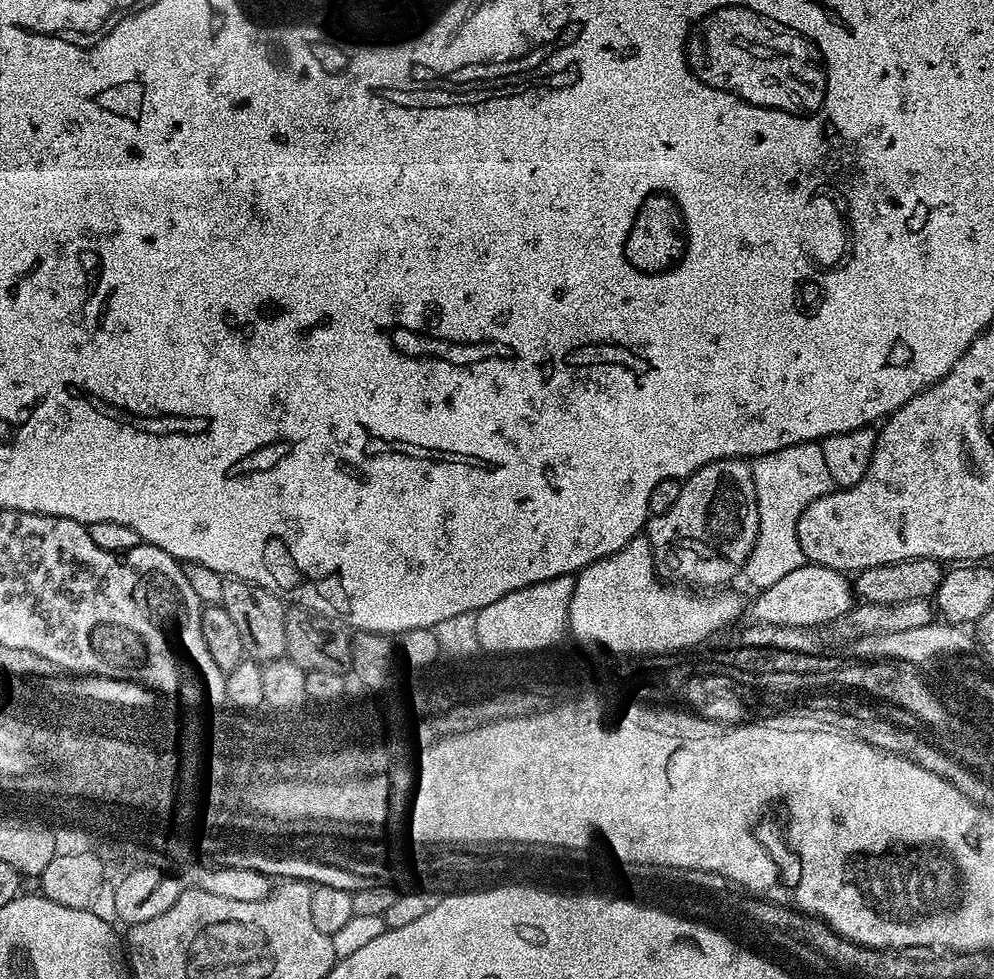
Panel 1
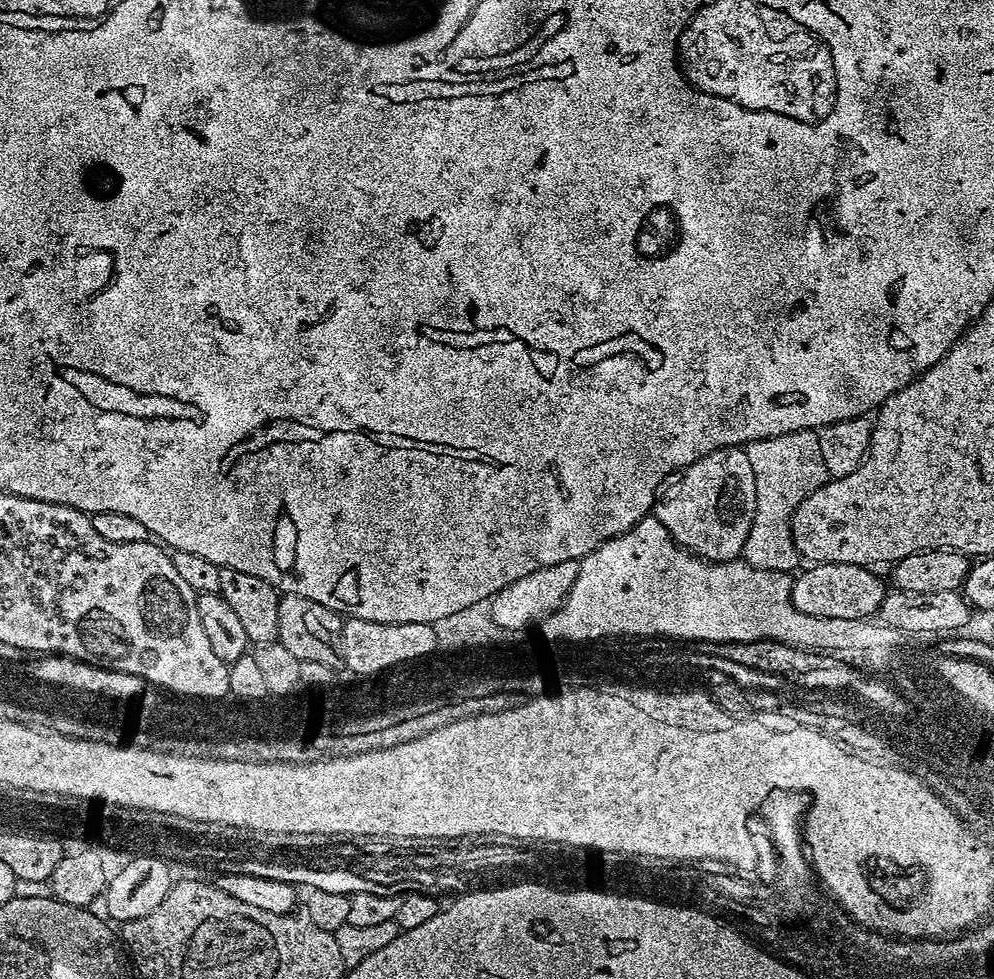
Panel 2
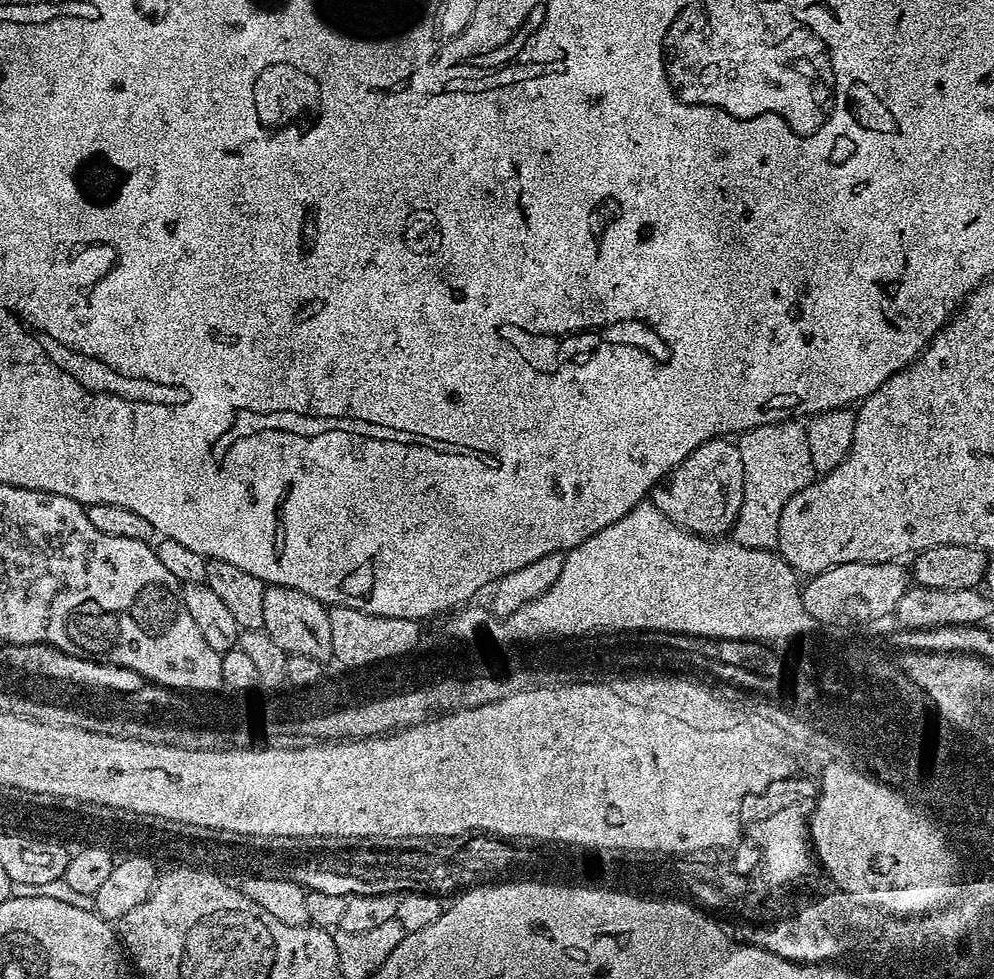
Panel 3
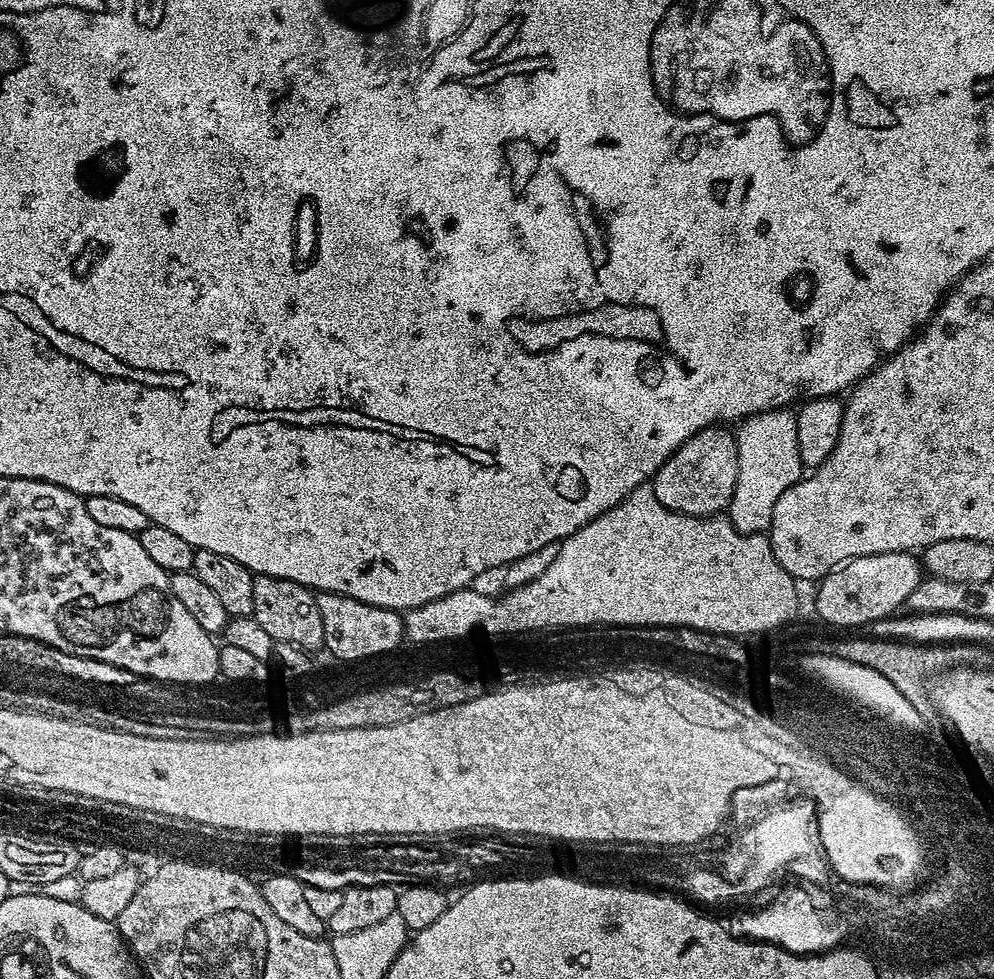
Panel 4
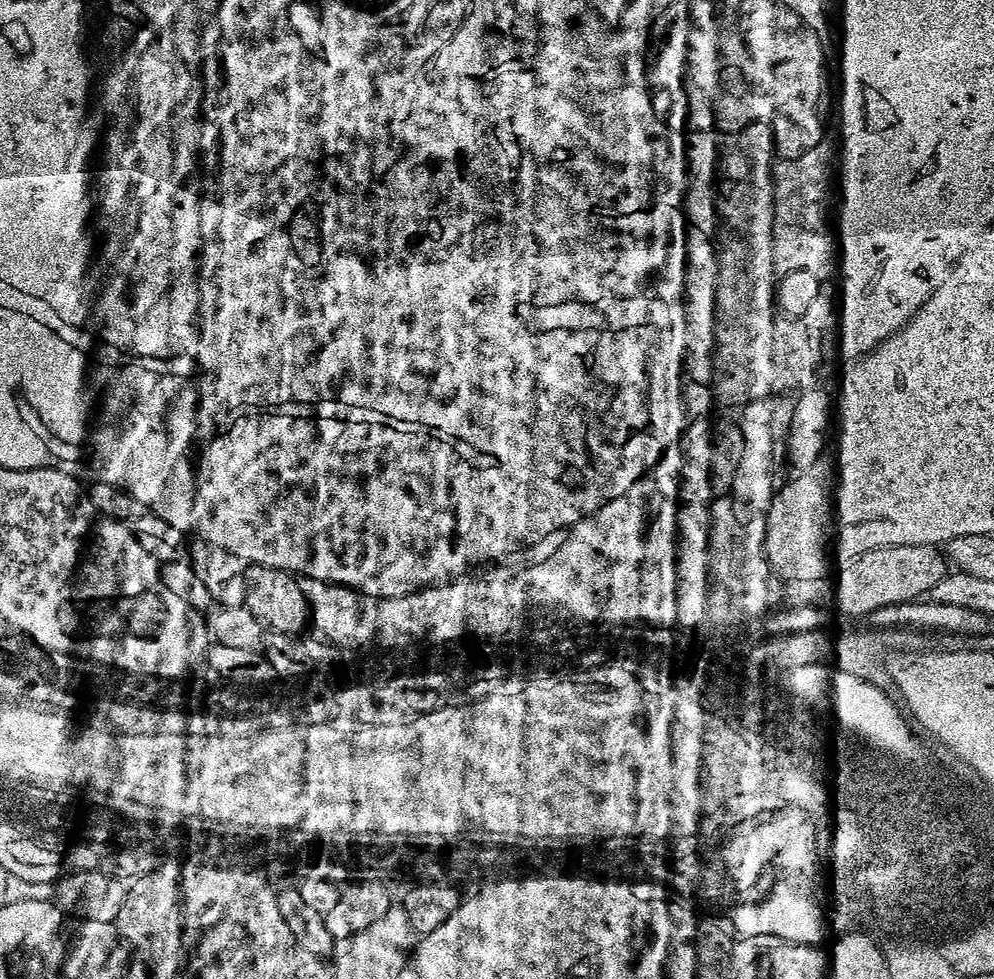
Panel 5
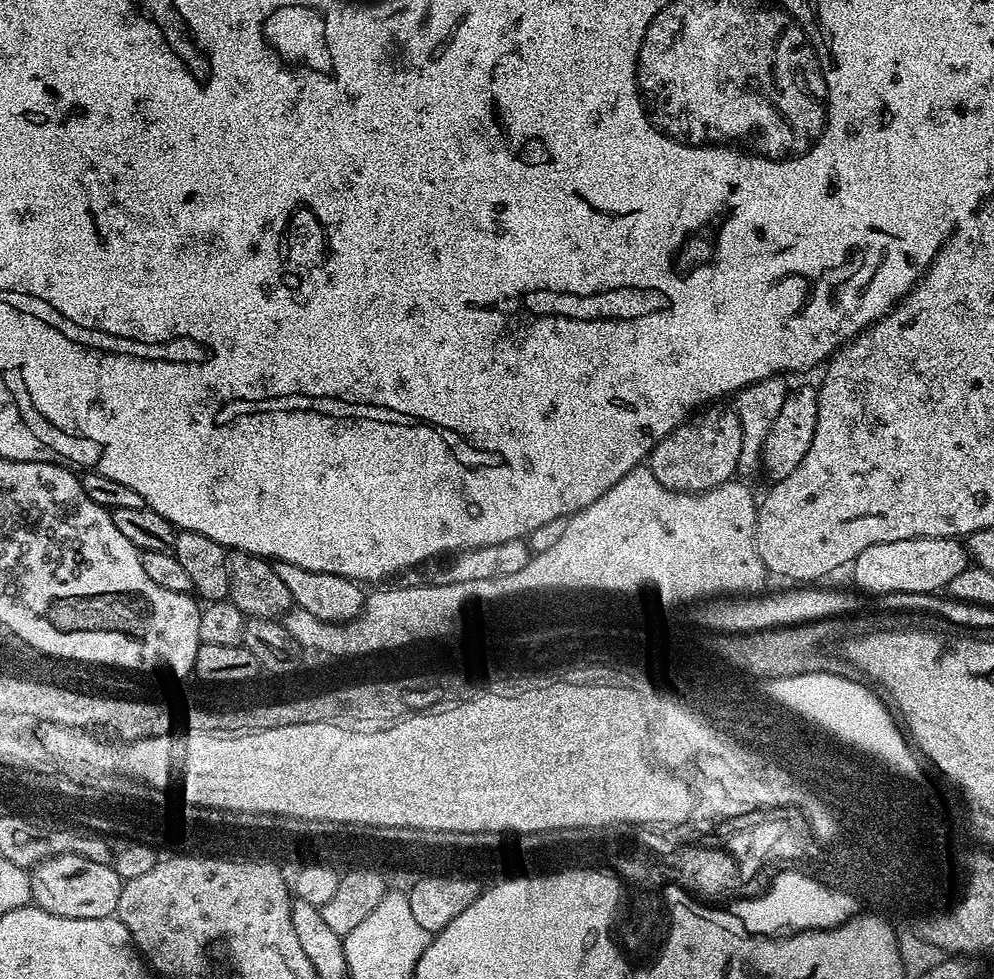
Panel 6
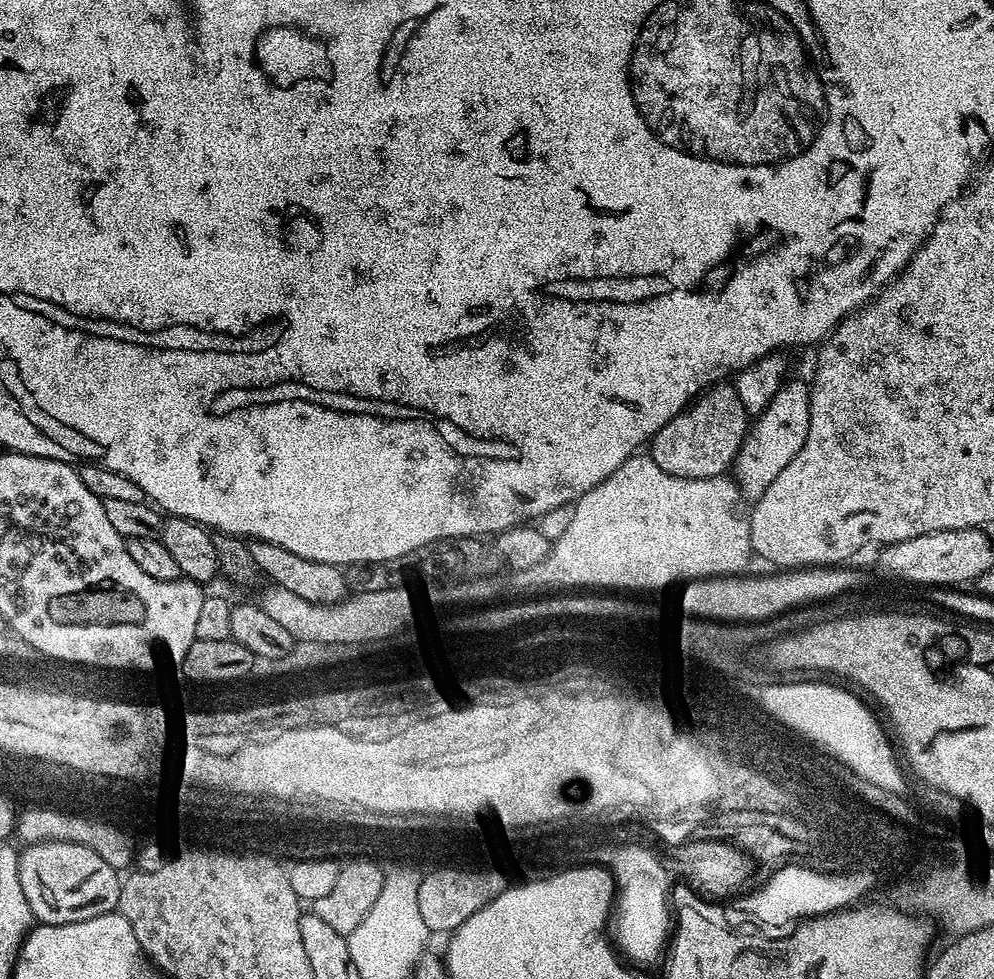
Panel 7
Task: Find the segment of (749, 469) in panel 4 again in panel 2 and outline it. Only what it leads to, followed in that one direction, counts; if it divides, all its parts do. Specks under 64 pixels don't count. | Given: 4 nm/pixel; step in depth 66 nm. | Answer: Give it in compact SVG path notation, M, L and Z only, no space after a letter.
M807 428L790 434L762 438L747 444L746 451L748 465L752 471L752 482L750 485L750 519L742 553L743 559L747 560L750 566L764 568L767 572L791 573L796 560L798 561L798 553L790 543L792 513L809 494L827 484L830 479L826 466L820 460L820 451L816 449L816 432Z

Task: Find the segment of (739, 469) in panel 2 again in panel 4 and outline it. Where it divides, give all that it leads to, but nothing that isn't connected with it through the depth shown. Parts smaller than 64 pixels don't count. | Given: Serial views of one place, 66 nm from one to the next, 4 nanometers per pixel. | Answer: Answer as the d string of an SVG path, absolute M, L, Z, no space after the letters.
M713 426L703 428L698 434L694 434L681 446L678 451L656 471L650 483L654 490L654 498L662 502L672 512L678 512L681 516L699 516L707 518L727 509L728 503L732 500L732 495L736 489L736 479L738 478L738 446L736 437L731 431L727 432L727 427Z

